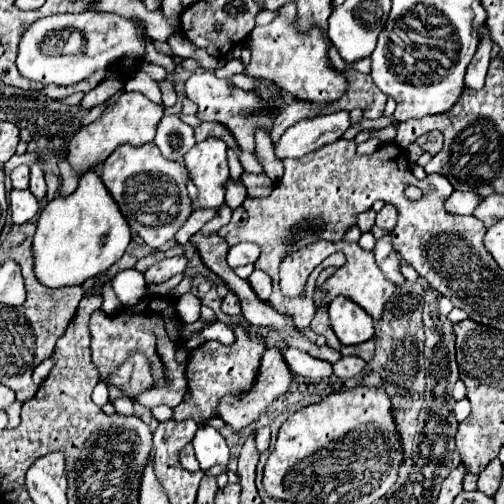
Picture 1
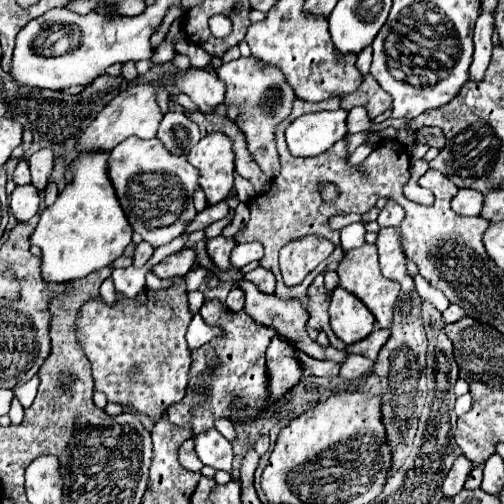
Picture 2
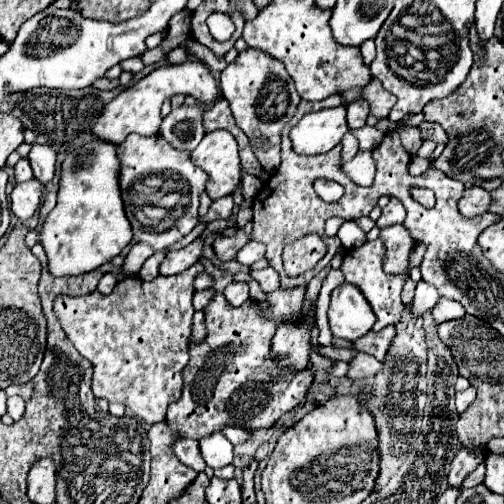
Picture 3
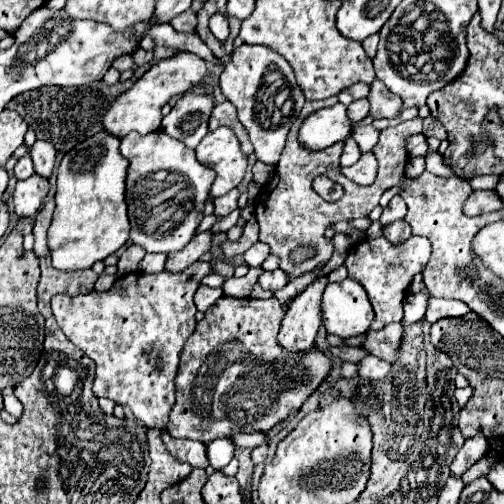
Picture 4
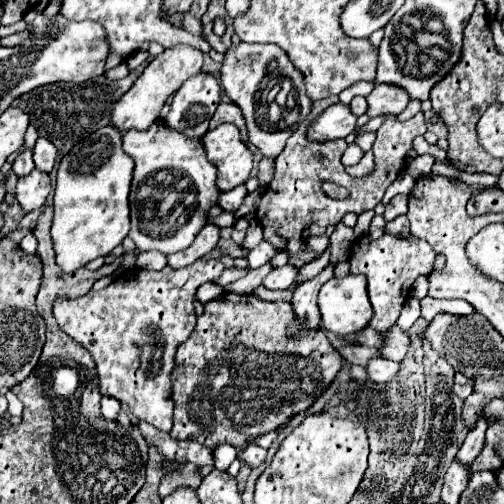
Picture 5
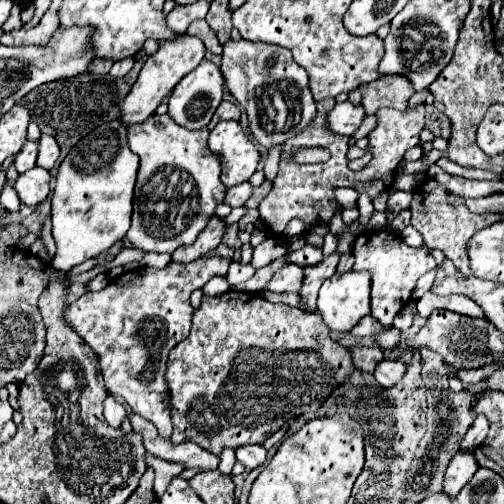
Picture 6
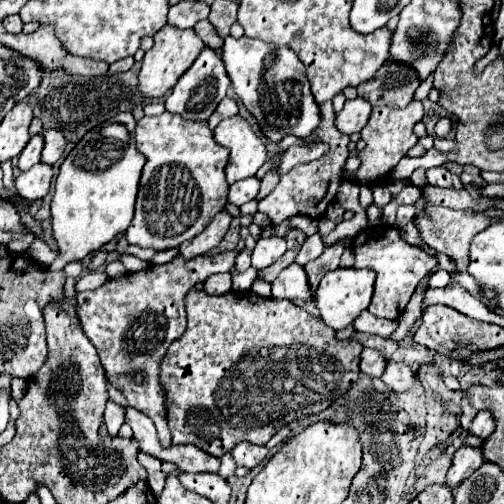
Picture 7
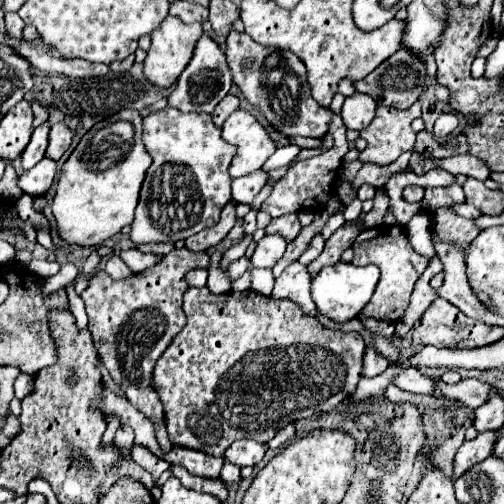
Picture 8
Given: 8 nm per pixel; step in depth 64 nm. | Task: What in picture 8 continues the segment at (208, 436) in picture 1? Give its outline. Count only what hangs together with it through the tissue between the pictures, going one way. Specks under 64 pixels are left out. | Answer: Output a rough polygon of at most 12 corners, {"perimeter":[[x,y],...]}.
{"perimeter":[[224,460],[220,480],[240,482],[240,468]]}

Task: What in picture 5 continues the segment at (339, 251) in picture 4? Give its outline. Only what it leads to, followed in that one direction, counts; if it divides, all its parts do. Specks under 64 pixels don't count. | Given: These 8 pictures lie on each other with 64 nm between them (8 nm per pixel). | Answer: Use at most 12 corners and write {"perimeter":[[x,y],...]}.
{"perimeter":[[338,224],[330,236],[330,262],[348,259],[356,236]]}

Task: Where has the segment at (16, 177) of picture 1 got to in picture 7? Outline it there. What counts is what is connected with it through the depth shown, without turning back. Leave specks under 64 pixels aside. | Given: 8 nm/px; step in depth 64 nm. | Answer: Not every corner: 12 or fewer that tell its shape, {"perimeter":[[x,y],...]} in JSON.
{"perimeter":[[32,136],[18,156],[18,168],[24,172],[40,162],[44,148],[42,136]]}

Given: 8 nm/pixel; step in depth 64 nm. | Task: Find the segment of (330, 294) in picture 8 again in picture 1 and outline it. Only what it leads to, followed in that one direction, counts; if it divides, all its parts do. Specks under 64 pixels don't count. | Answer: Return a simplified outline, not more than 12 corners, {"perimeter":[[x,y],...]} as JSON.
{"perimeter":[[338,296],[328,314],[344,346],[374,338],[372,316]]}

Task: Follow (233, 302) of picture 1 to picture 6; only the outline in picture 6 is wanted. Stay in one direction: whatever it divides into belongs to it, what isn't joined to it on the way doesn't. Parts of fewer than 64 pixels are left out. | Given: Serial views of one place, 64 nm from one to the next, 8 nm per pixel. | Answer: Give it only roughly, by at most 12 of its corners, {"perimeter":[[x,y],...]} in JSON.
{"perimeter":[[282,258],[256,270],[248,282],[232,286],[240,292],[258,292],[268,284],[268,276],[280,270]]}

